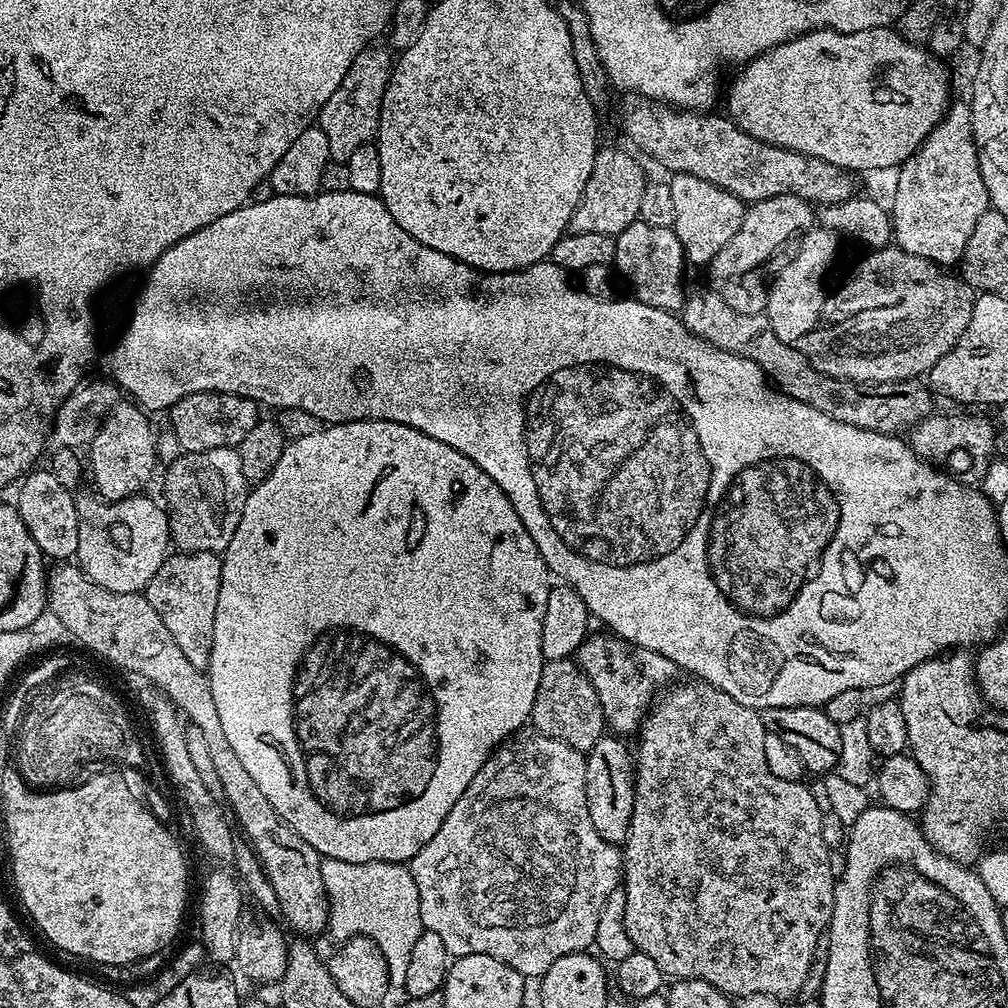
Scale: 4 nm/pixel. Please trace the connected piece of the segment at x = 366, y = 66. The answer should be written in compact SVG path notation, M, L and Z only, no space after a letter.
M380 46L364 48L354 58L350 70L346 70L346 78L338 82L338 90L330 94L330 102L322 106L318 117L318 127L326 134L330 142L330 154L336 162L346 162L358 146L375 141L376 131L380 125L382 98L388 85L388 77L394 67L393 57L388 57Z

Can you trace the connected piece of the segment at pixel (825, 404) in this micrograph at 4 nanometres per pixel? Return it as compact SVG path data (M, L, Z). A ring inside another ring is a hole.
M711 290L696 292L693 296L691 293L684 301L682 319L689 332L693 332L698 338L702 338L730 354L750 358L750 362L757 364L764 371L765 377L780 391L798 402L806 402L810 406L814 406L814 410L822 410L822 414L826 414L826 418L830 418L834 422L846 422L846 426L858 426L862 430L871 432L900 434L911 429L912 425L919 420L925 420L927 416L933 415L933 393L919 379L891 380L873 384L871 380L843 380L834 378L830 374L822 374L802 355L799 347L782 342L782 338L778 338L778 334L774 334L767 315L738 314L738 310L726 306L726 302L722 302L722 298L718 298L718 294Z

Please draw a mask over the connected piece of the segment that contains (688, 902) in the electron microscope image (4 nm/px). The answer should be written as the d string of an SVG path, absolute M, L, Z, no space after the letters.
M692 682L669 687L653 703L640 725L640 745L634 748L634 814L630 820L628 837L622 845L622 887L625 892L624 930L632 940L637 952L654 958L665 977L678 980L701 980L710 982L727 996L792 996L808 980L816 947L821 947L822 937L832 922L837 877L832 875L830 849L822 838L821 801L804 784L779 776L768 765L768 743L770 737L764 728L760 712L750 706L742 706L730 694L713 684Z

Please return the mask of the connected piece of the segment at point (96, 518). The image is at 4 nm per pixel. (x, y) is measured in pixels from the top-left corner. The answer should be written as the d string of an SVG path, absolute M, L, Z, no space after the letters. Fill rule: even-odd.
M80 493L75 495L79 526L78 548L74 557L77 565L94 583L111 592L145 591L150 578L157 573L170 552L167 509L146 494L116 501L92 496Z

